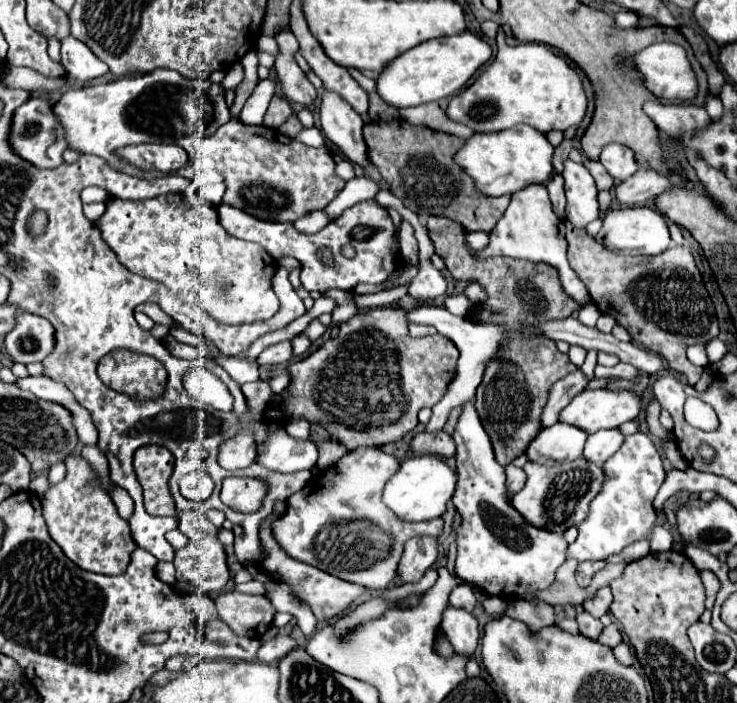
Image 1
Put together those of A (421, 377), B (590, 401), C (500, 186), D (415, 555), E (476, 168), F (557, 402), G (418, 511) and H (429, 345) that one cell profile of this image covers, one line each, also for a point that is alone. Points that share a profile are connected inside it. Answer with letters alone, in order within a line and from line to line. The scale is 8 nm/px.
A H
B
C E
D
F
G

